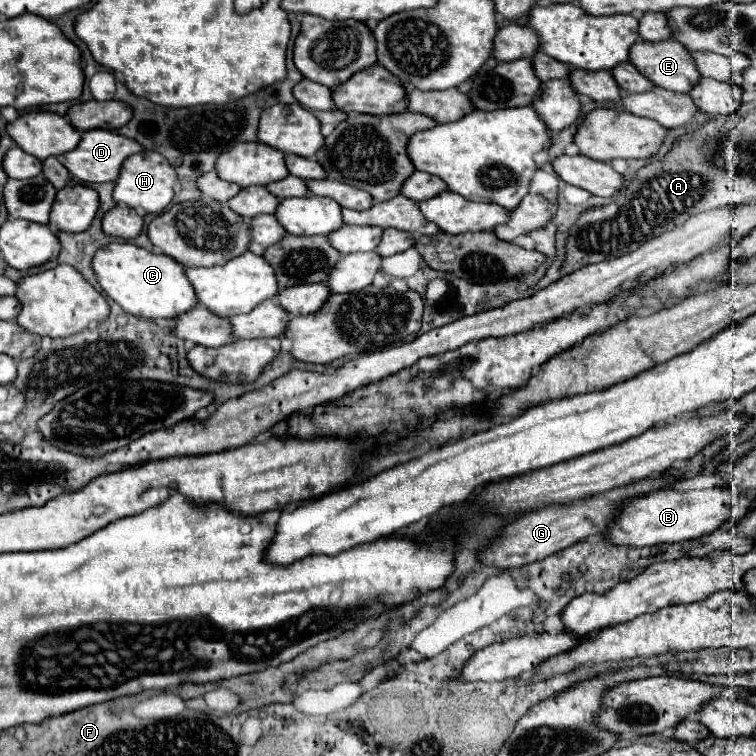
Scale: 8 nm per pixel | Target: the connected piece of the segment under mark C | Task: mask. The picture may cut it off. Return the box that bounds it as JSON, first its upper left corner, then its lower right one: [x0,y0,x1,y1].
[92,243,198,319]

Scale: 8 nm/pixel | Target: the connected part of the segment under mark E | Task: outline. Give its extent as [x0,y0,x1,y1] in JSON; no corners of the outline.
[630,39,700,93]

